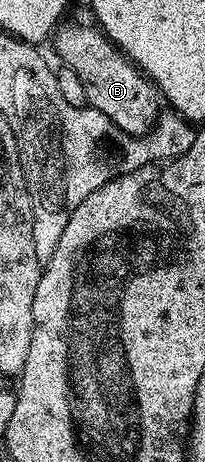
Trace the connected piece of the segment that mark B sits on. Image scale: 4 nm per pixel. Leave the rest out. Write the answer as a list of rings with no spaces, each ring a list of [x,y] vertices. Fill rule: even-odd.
[[[61,24],[50,45],[56,48],[65,70],[75,75],[82,86],[82,97],[91,108],[102,111],[123,133],[147,137],[156,127],[162,101],[151,81],[117,49],[99,28],[88,25]]]

